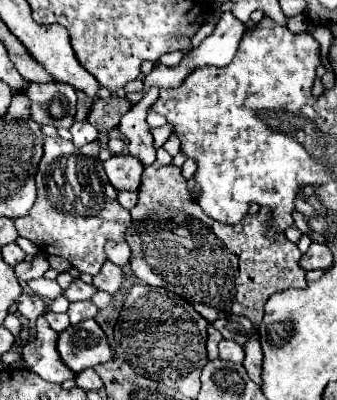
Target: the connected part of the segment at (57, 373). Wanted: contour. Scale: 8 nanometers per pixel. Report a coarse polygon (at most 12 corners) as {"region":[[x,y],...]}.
{"region":[[38,317],[26,343],[28,369],[54,383],[74,379],[56,349],[58,333]]}

